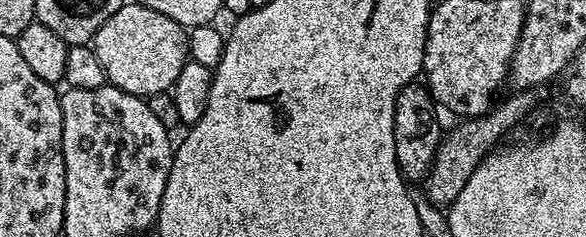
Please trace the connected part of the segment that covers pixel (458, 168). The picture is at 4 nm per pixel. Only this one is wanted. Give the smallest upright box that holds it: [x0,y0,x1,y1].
[424,84,552,209]

